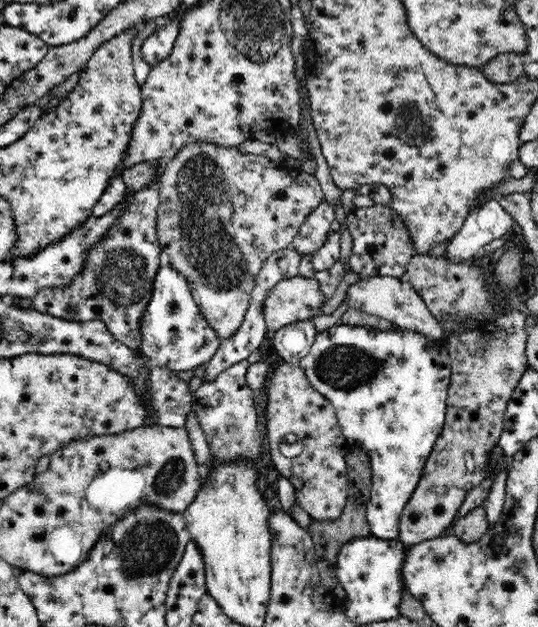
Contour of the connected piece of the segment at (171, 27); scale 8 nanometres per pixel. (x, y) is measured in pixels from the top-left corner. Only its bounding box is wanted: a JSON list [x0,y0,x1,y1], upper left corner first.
[141,20,180,68]

